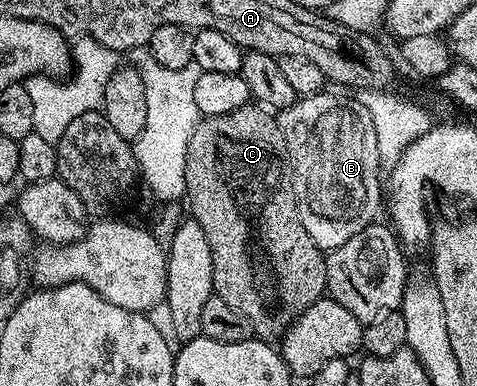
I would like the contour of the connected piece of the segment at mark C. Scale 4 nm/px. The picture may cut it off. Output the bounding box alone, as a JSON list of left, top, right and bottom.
[185,104,327,340]

